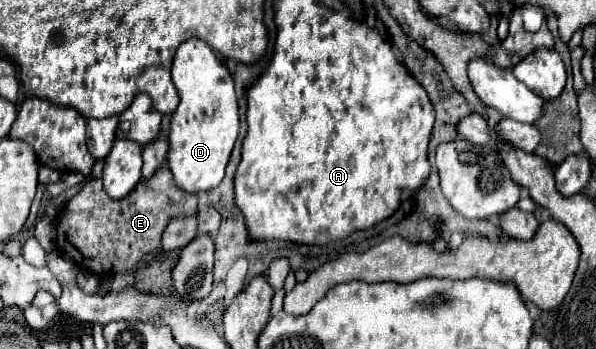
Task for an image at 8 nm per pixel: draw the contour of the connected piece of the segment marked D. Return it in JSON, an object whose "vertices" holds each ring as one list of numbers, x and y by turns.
{"vertices":[[191,38,179,46,171,74,181,102,171,116,167,162,177,186,191,194,207,192,223,180,231,150,239,136,241,118,235,82,215,50,199,38]]}

